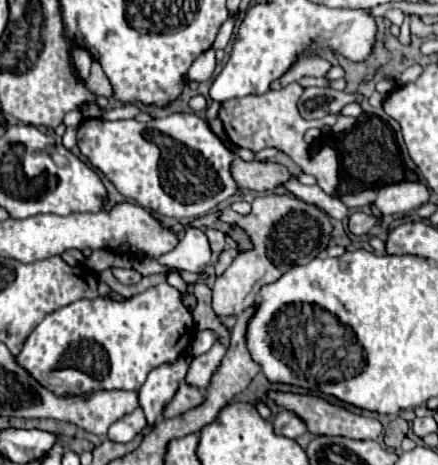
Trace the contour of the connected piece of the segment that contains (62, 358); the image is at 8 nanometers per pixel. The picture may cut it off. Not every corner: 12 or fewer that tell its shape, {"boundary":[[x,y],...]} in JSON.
{"boundary":[[182,294],[48,314],[16,356],[58,396],[140,390],[192,338]]}

